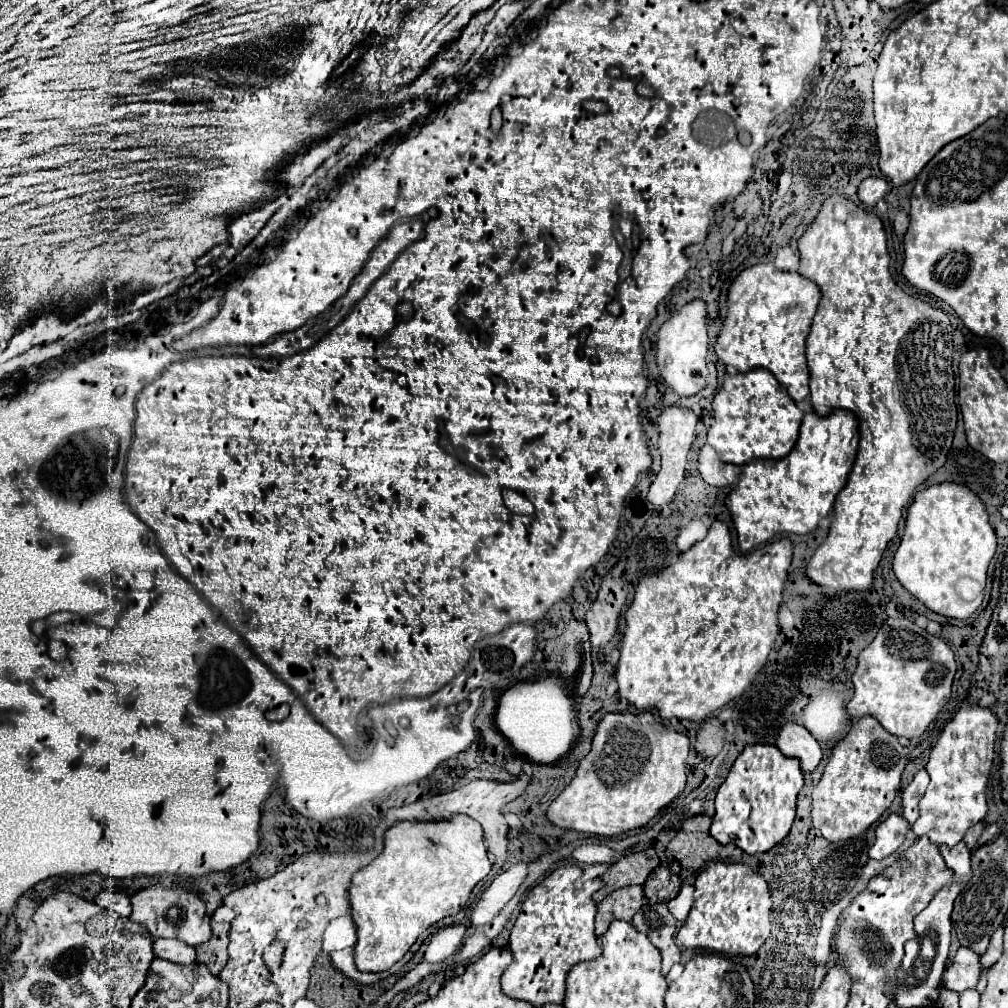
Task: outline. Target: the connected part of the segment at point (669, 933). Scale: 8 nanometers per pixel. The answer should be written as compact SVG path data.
M645 904L631 922L637 930L645 932L651 940L651 944L661 952L661 974L667 976L673 964L679 962L681 950L675 944L675 932L677 932L677 920L667 910L667 904Z

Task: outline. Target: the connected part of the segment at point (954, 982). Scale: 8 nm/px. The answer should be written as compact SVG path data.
M959 948L951 966L943 972L941 986L953 992L975 988L979 980L979 956L967 948Z

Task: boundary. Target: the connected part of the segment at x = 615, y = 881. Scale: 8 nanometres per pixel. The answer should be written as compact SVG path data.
M645 850L645 852L623 856L619 862L611 864L609 870L601 876L603 888L593 894L593 900L601 902L613 890L633 886L633 884L643 884L647 876L651 874L651 870L655 870L657 866L659 866L659 858L655 850Z

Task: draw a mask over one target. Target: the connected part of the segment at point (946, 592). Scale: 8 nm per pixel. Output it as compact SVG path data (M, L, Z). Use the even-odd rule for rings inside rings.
M943 482L915 494L907 510L901 544L893 558L893 572L935 614L965 620L983 602L987 568L995 548L997 536L983 502L969 488Z

